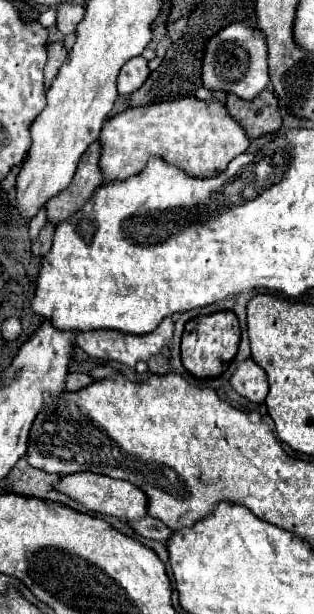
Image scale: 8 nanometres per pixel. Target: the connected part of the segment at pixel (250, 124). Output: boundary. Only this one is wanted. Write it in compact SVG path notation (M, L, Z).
M271 89L259 93L253 101L243 101L231 93L227 95L227 109L229 115L249 133L249 137L273 133L281 127L279 105Z

